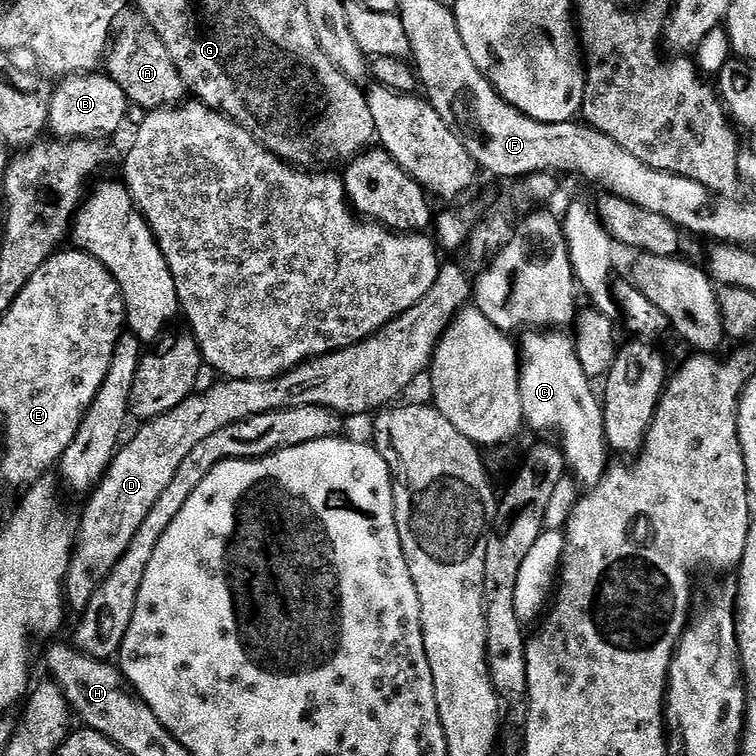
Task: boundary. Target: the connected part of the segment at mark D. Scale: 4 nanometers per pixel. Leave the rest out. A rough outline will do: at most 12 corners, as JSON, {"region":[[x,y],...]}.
{"region":[[441,263],[410,310],[269,380],[145,421],[91,491],[63,574],[83,606],[192,448],[234,422],[383,409],[469,303]]}

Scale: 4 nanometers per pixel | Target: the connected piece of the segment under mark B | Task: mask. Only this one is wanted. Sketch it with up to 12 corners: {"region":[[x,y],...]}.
{"region":[[107,74],[59,81],[47,131],[104,138],[130,111]]}

